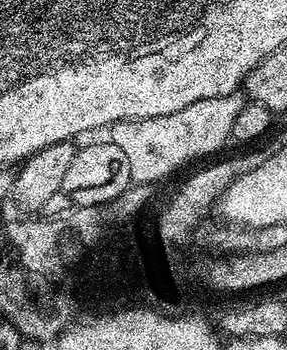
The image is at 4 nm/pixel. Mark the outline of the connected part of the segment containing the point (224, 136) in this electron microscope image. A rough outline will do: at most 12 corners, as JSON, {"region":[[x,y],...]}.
{"region":[[239,91],[110,126],[134,184],[232,138]]}

